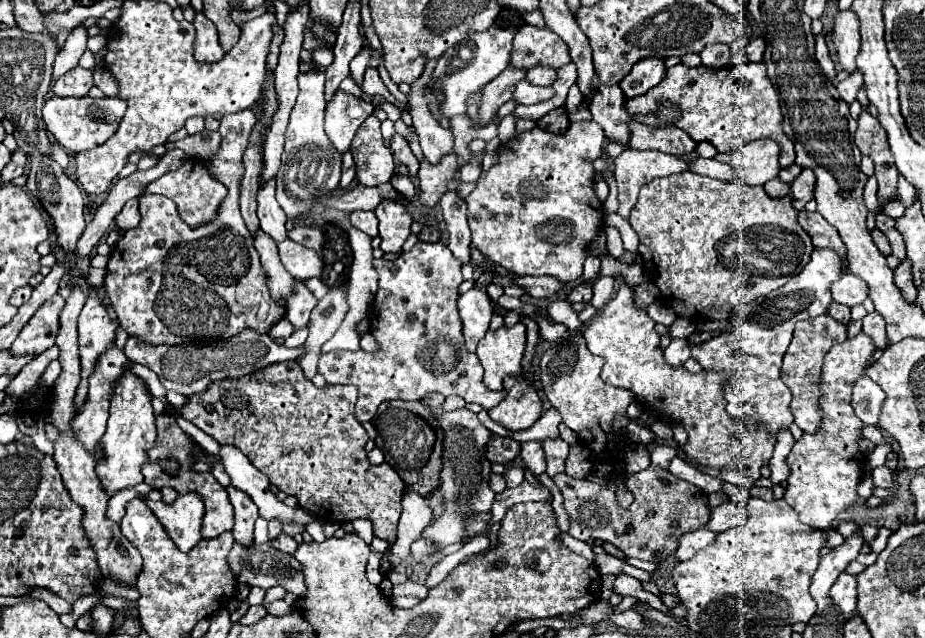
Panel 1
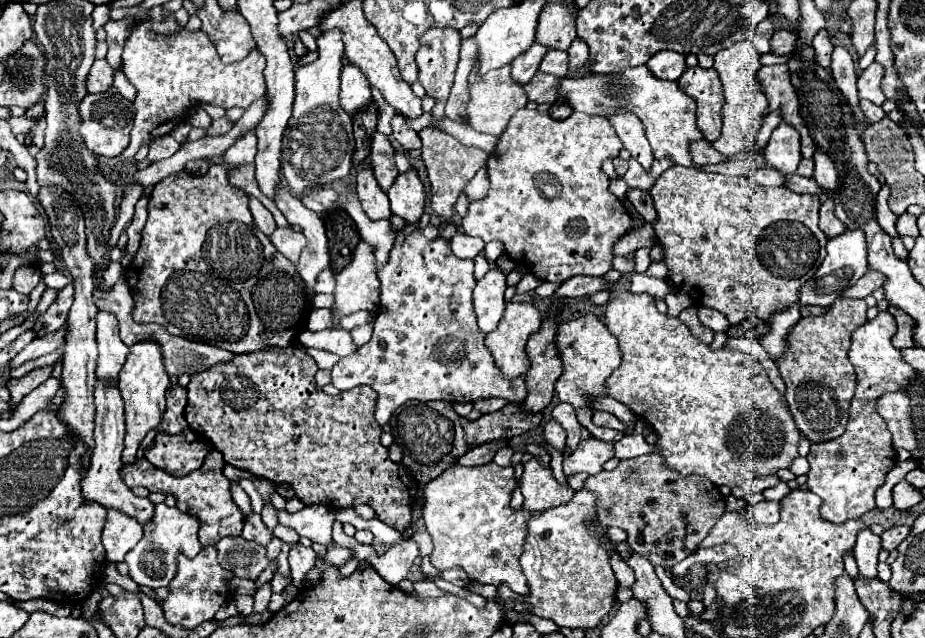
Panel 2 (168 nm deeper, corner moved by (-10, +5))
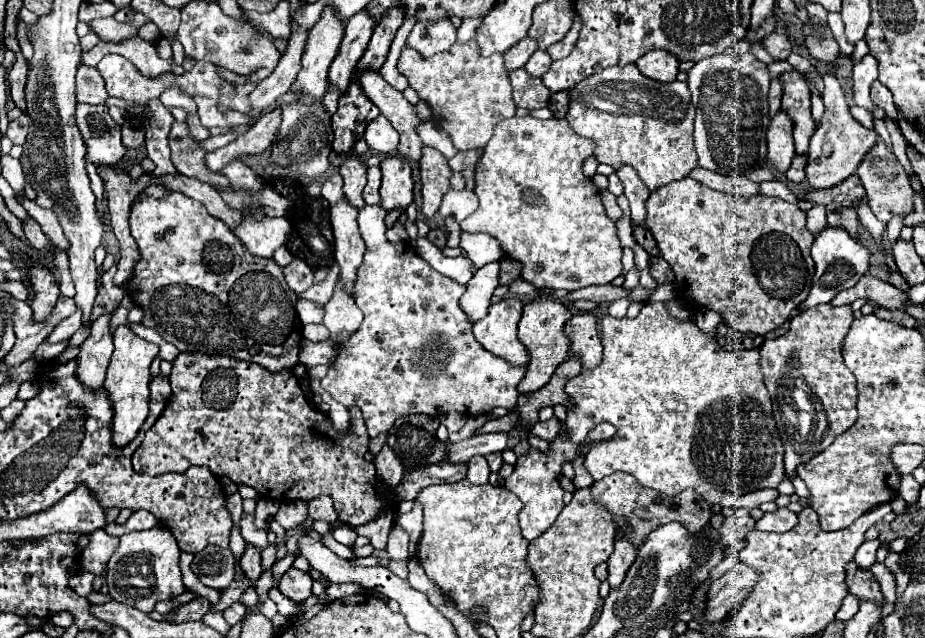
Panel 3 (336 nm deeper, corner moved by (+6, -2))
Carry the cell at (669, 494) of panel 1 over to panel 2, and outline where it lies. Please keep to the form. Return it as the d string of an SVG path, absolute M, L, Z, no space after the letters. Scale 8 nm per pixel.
M656 453L620 461L614 471L600 471L588 477L584 487L598 495L598 523L604 527L614 525L624 529L628 533L628 545L664 569L670 569L694 553L712 525L724 513L724 497L716 485L704 481L702 477L676 477L674 473L668 473L668 469L664 469L664 461L660 461Z

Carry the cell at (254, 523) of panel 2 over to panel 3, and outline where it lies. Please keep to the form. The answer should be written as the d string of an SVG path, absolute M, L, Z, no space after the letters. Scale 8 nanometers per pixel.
M246 544L246 550L244 550L242 558L240 558L240 568L252 580L252 584L260 578L260 574L262 574L262 568L260 568L260 550L254 544Z

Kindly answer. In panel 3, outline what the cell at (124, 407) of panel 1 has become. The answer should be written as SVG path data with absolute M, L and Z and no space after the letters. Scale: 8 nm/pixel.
M120 326L114 332L114 354L106 370L104 388L108 392L108 400L112 404L112 444L116 448L124 448L130 444L140 426L148 416L148 396L150 396L150 362L156 358L158 346L146 342L144 338L136 336L128 326Z

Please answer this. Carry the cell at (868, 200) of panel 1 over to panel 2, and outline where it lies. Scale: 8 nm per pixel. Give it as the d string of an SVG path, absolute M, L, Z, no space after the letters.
M884 185L878 193L878 203L876 203L876 217L880 227L890 235L890 237L898 237L898 231L896 231L896 221L898 216L894 215L890 209L888 209L888 197L890 197L890 189L888 185Z

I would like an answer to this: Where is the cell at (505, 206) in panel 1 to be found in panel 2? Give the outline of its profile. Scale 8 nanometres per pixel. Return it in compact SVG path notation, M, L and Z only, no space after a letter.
M520 109L508 123L506 131L500 135L498 139L498 145L496 149L490 153L490 159L488 159L488 177L490 177L490 191L488 191L488 197L480 199L480 201L474 201L470 203L470 209L468 209L468 215L462 219L462 229L466 235L470 237L480 237L482 241L500 241L504 243L506 247L506 253L510 255L510 259L514 261L520 261L522 267L526 267L532 275L536 275L538 279L542 281L556 281L556 283L562 283L570 277L576 277L576 275L594 275L594 277L604 277L610 269L612 269L612 259L614 259L614 245L632 229L632 217L630 213L626 215L626 207L622 205L622 201L610 193L608 185L610 185L610 179L608 175L602 171L602 161L604 159L614 159L618 157L622 149L622 141L618 139L614 127L610 125L608 119L598 119L598 117L588 117L586 113L572 113L568 119L564 121L558 121L558 119L552 119L550 113L538 113L538 111L530 111L530 109Z

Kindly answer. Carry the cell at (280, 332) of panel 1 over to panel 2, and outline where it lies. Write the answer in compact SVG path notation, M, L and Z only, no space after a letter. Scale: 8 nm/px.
M304 329L298 337L298 343L302 347L316 347L316 349L326 349L330 353L336 353L340 357L346 357L348 353L356 351L356 345L350 337L348 331L344 329L326 329L320 333L312 333Z

